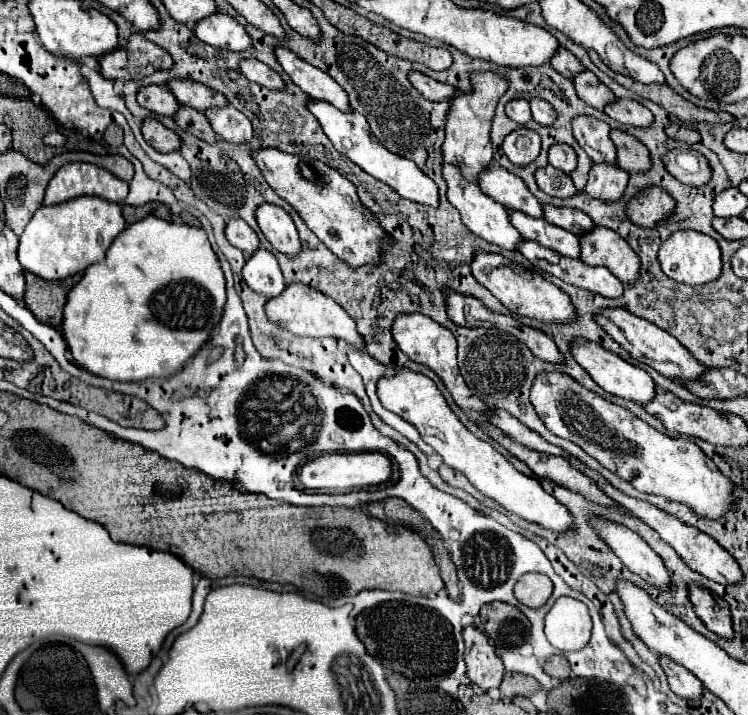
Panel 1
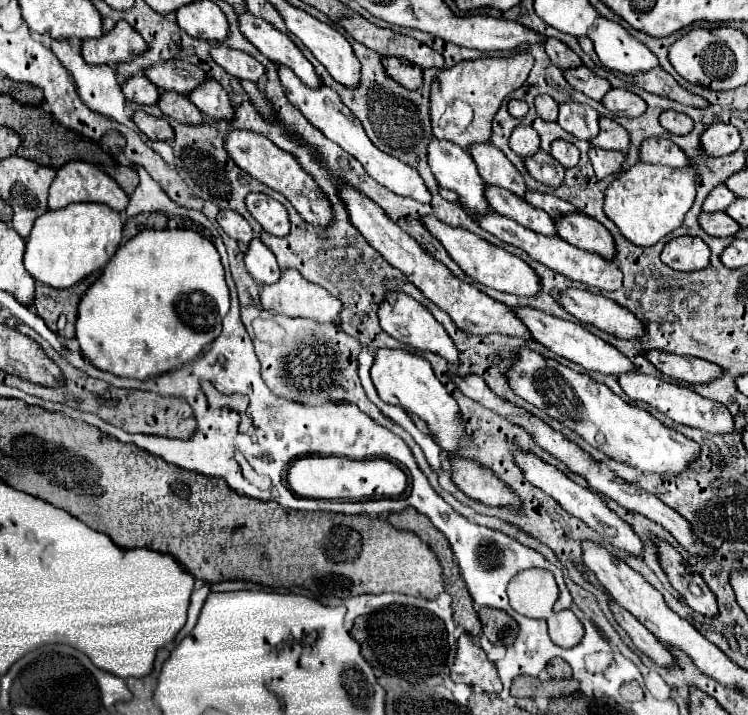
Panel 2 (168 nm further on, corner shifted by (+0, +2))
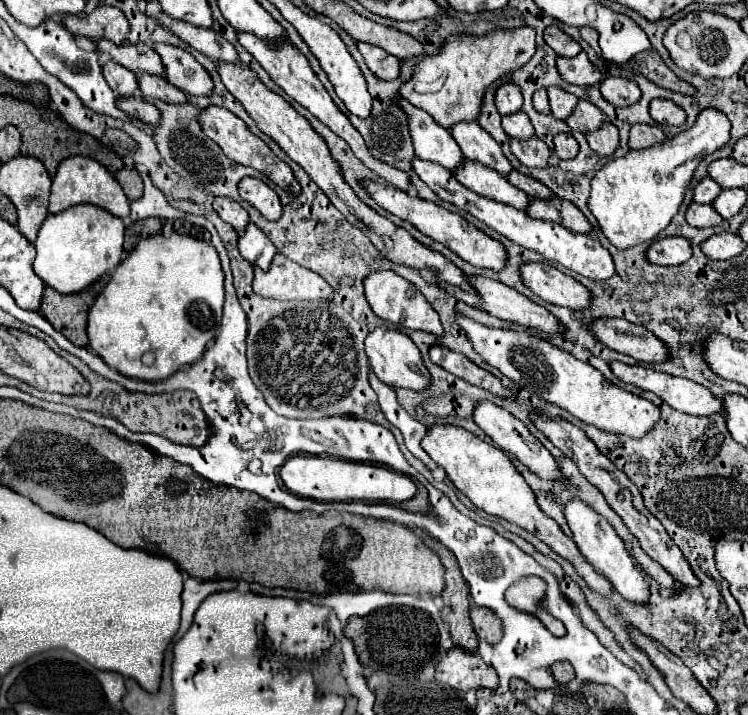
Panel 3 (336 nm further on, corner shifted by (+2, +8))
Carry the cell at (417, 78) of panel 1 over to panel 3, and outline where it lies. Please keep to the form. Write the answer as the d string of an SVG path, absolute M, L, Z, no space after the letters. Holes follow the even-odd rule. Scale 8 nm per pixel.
M356 43L358 51L364 57L364 63L368 65L368 69L380 77L380 79L396 79L400 73L400 59L396 59L394 55L386 55L380 47L368 45L368 43Z

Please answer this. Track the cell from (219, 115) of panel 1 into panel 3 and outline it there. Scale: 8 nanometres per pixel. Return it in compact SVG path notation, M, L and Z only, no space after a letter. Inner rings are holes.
M154 43L152 49L164 63L166 79L188 95L210 95L214 83L206 69L184 49L166 43Z

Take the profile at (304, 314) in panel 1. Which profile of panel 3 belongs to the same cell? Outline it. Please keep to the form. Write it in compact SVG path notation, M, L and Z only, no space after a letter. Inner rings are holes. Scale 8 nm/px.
M276 253L270 271L254 267L254 291L268 299L332 299L332 287L314 271Z

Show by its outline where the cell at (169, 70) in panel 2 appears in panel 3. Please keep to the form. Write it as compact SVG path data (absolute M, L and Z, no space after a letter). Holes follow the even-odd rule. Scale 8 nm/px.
M96 39L94 43L98 47L98 53L108 53L112 57L112 61L122 63L126 69L134 71L136 75L142 75L142 73L162 75L162 71L164 71L160 55L156 55L156 51L152 51L152 47L148 47L144 43L116 45L108 39Z

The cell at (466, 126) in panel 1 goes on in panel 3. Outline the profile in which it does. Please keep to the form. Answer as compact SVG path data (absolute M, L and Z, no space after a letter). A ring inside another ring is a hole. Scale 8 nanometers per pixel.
M528 25L516 29L496 29L488 35L450 35L436 55L426 55L414 67L410 81L400 87L400 95L414 107L426 109L436 123L452 127L460 121L474 121L480 113L482 95L492 81L508 71L520 69L534 55L534 29Z

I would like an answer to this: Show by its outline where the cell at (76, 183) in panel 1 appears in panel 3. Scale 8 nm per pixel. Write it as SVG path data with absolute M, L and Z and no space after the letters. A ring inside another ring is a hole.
M68 157L60 163L56 177L52 179L52 193L50 193L50 213L60 213L72 205L80 203L90 203L96 207L106 209L108 213L116 217L128 217L130 211L130 201L124 195L120 183L116 183L114 175L108 173L104 165L90 157Z

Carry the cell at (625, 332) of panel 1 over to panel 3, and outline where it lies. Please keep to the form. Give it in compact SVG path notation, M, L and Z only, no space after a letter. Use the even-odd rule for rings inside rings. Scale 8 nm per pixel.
M524 263L520 275L524 285L548 303L572 309L586 309L590 303L590 293L582 283L548 263Z

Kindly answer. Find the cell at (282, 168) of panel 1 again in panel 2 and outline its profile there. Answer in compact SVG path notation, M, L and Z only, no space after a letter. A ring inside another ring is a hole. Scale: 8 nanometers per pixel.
M230 131L226 137L226 151L234 159L238 167L242 167L246 173L250 173L254 179L262 181L270 189L282 193L292 207L302 215L302 219L314 227L330 227L334 223L334 211L330 209L328 197L322 193L320 185L314 181L312 175L308 175L294 155L278 149L270 139L264 135L252 133L252 131Z

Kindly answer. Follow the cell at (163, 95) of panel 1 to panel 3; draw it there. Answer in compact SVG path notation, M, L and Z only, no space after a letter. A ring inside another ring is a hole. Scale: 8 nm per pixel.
M116 61L104 63L104 65L102 65L102 73L104 73L104 79L106 79L106 83L110 85L110 89L112 89L114 93L118 93L118 95L130 97L130 95L134 95L134 91L138 89L138 79L136 79L136 75L134 75L130 69L126 69L126 67L122 67L120 63L116 63Z

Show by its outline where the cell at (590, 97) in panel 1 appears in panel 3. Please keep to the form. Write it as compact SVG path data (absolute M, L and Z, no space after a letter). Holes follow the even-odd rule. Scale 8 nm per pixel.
M584 51L572 59L558 57L556 65L558 65L558 71L566 83L588 87L588 85L596 85L602 81L602 73L588 61Z

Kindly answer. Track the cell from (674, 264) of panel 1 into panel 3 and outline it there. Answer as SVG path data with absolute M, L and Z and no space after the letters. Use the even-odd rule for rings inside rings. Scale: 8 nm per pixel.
M666 237L660 241L654 241L648 251L648 261L654 265L680 265L690 259L692 249L690 241L684 237Z

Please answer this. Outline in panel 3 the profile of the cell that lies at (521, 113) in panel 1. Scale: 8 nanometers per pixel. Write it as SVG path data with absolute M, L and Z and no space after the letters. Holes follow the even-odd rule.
M504 83L496 89L494 95L494 103L496 109L500 111L500 115L508 115L508 113L516 113L522 107L522 91L518 85L512 83Z

